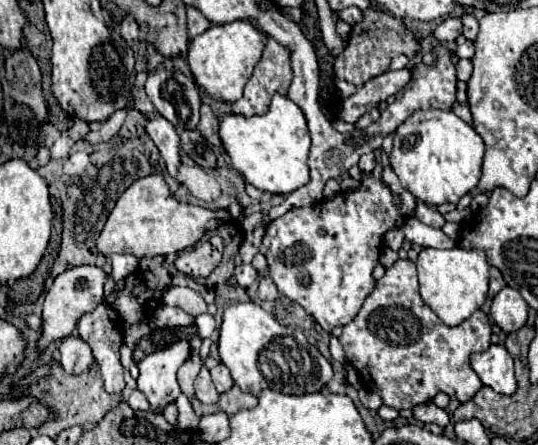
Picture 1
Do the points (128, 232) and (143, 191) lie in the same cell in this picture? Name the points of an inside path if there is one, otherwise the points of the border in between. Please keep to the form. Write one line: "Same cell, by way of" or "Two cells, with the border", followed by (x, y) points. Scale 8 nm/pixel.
Same cell, by way of (135, 216)

